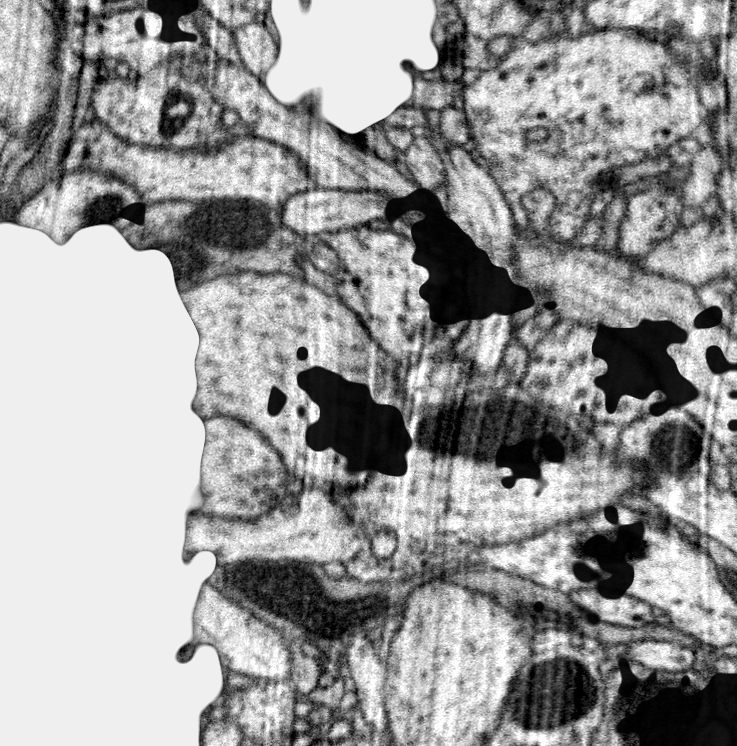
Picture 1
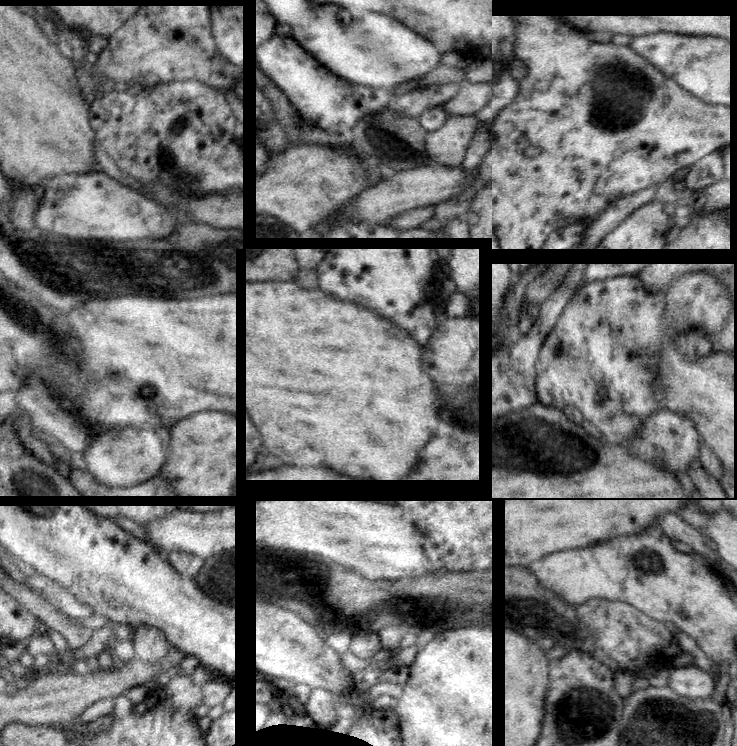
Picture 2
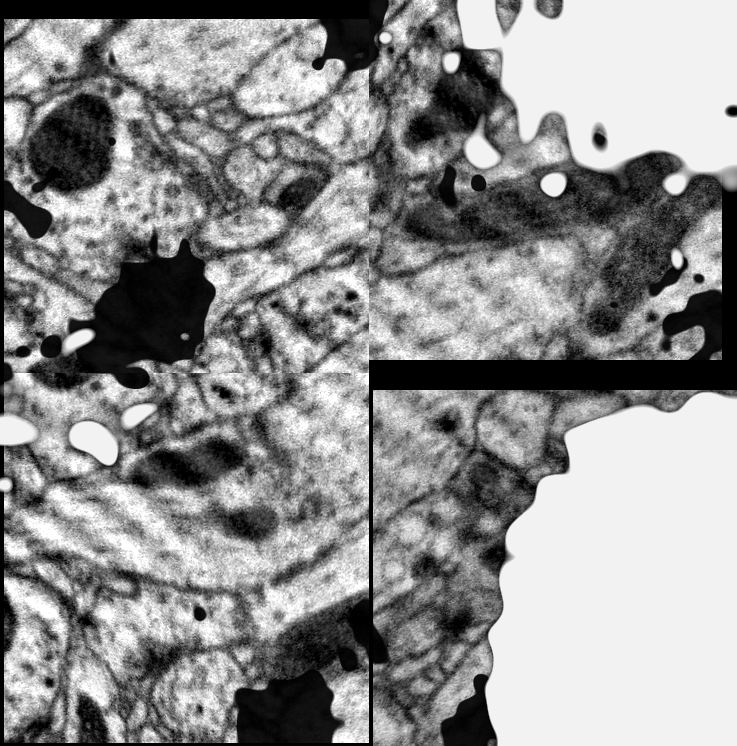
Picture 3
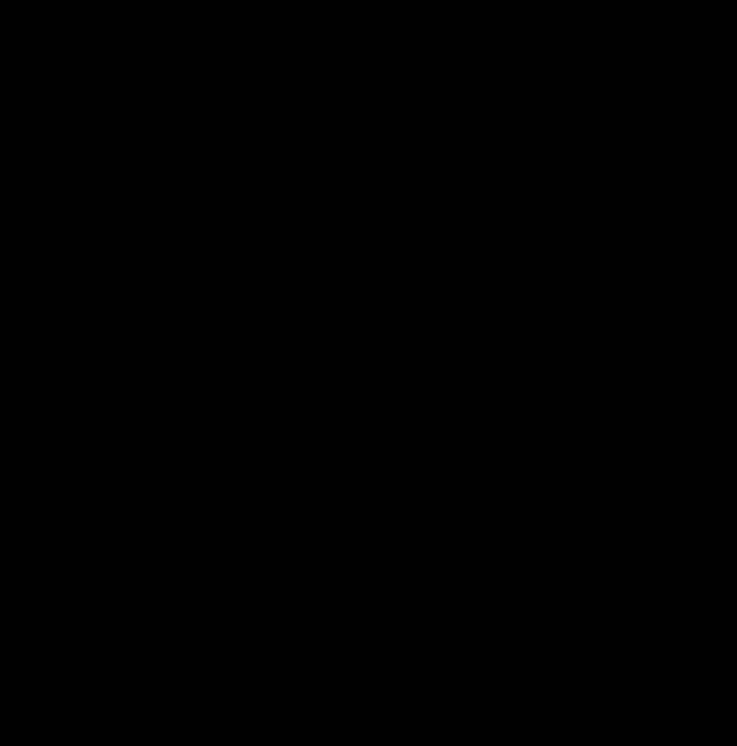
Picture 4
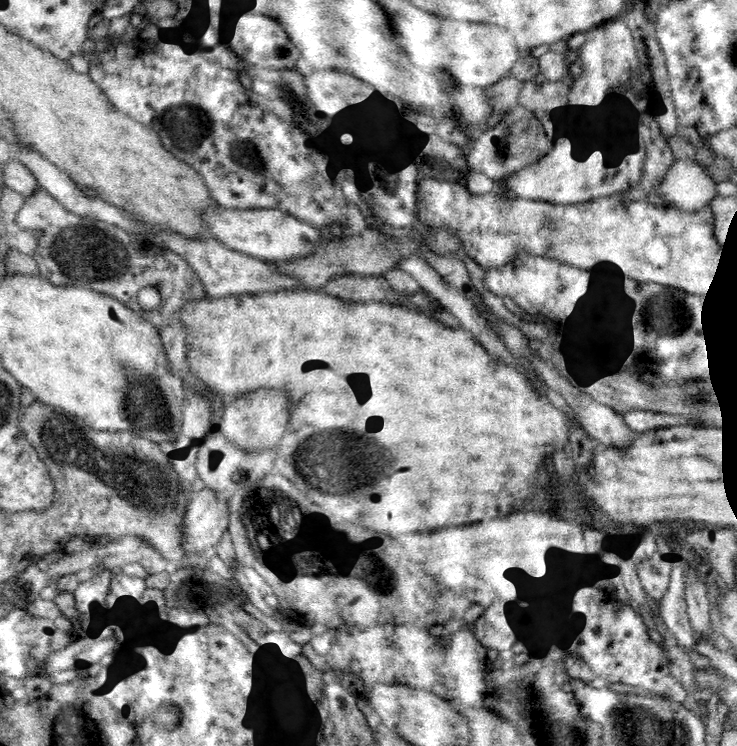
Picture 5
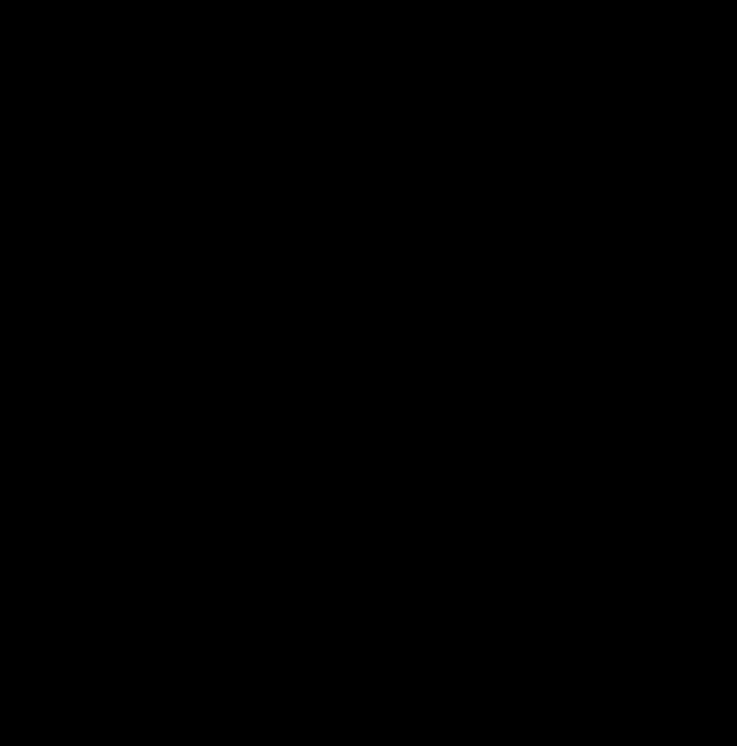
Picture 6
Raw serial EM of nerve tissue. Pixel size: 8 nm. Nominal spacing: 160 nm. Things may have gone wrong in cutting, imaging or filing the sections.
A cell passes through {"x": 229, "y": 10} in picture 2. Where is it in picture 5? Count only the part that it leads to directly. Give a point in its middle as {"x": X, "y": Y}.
{"x": 256, "y": 38}

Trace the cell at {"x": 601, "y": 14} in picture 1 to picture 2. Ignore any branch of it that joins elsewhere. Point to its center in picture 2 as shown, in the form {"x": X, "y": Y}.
{"x": 714, "y": 69}

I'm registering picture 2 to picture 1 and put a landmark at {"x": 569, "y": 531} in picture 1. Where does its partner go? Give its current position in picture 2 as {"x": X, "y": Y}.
{"x": 590, "y": 541}

